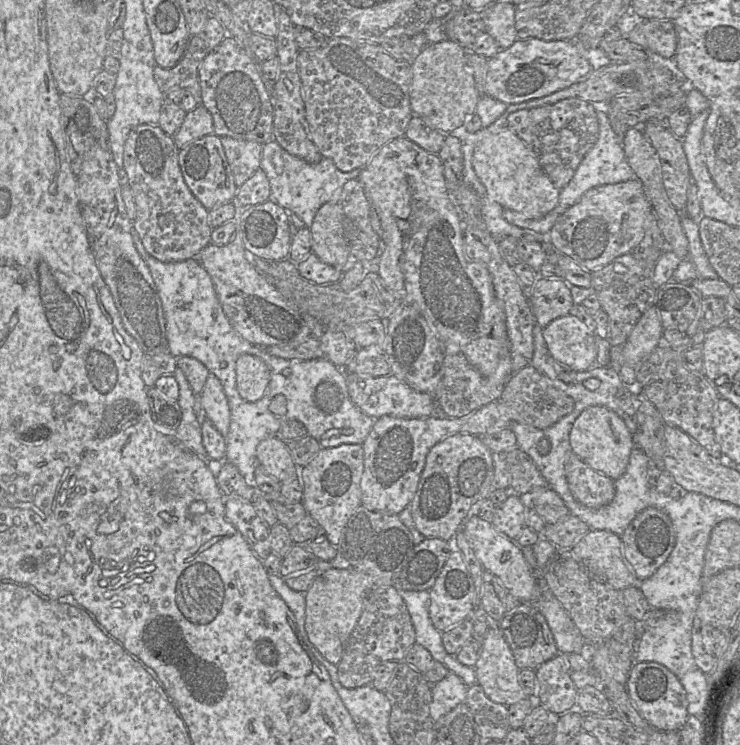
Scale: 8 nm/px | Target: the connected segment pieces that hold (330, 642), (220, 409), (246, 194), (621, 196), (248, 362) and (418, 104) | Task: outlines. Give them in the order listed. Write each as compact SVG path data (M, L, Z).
M330 568L320 572L305 592L305 632L309 643L329 662L337 665L344 644L361 615L364 599L374 588L371 579L354 569Z
M210 373L197 398L206 419L225 437L229 430L230 409L220 380Z
M258 169L236 192L234 205L237 209L238 218L240 214L250 206L269 201L271 198L271 187L264 171Z
M633 178L588 190L578 203L559 216L546 238L559 253L568 255L586 270L593 271L612 262L618 256L631 252L643 240L646 230L653 222L654 215L643 185L637 178Z
M243 354L235 365L236 388L243 400L256 402L260 400L270 381L267 365L258 357Z
M445 39L425 46L411 63L411 109L414 116L421 118L423 123L432 130L449 134L450 132L462 127L467 118L475 114L475 109L481 96L476 89L471 69L466 65L466 52L467 50L461 44Z

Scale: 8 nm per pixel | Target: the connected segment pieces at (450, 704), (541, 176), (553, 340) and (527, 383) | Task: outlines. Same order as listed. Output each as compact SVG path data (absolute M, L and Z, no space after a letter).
M454 673L448 675L432 685L432 702L430 704L430 717L438 721L442 716L449 713L466 698L468 685Z
M506 126L500 132L487 134L475 147L472 168L486 188L488 196L504 209L519 212L528 218L540 218L553 210L560 190L542 169L536 154Z
M568 314L554 319L543 328L542 334L551 357L561 365L575 371L584 371L592 367L605 367L597 364L599 343L603 338L591 331L576 316Z
M531 364L511 375L501 398L511 408L513 424L526 424L539 429L552 426L559 419L571 413L574 408L573 399L556 389L550 383L550 379Z

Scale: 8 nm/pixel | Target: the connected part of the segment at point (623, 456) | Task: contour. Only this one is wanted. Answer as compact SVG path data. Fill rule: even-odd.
M601 406L586 408L579 414L572 426L569 439L573 454L595 471L614 481L626 471L635 448L633 433L623 418L616 412Z

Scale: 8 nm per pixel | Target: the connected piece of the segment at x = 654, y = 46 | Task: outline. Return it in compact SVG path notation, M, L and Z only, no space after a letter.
M643 20L626 39L667 61L672 61L676 54L677 33L671 20Z

